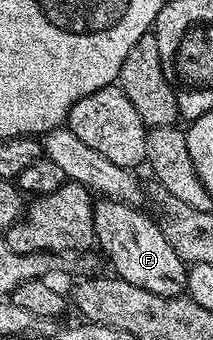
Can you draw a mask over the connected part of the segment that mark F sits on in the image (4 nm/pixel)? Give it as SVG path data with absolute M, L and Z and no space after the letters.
M97 199L92 213L98 248L112 259L111 271L120 279L130 282L130 286L142 286L142 290L150 290L150 294L185 295L189 265L176 253L174 246L170 246L163 227L140 210L121 200Z

